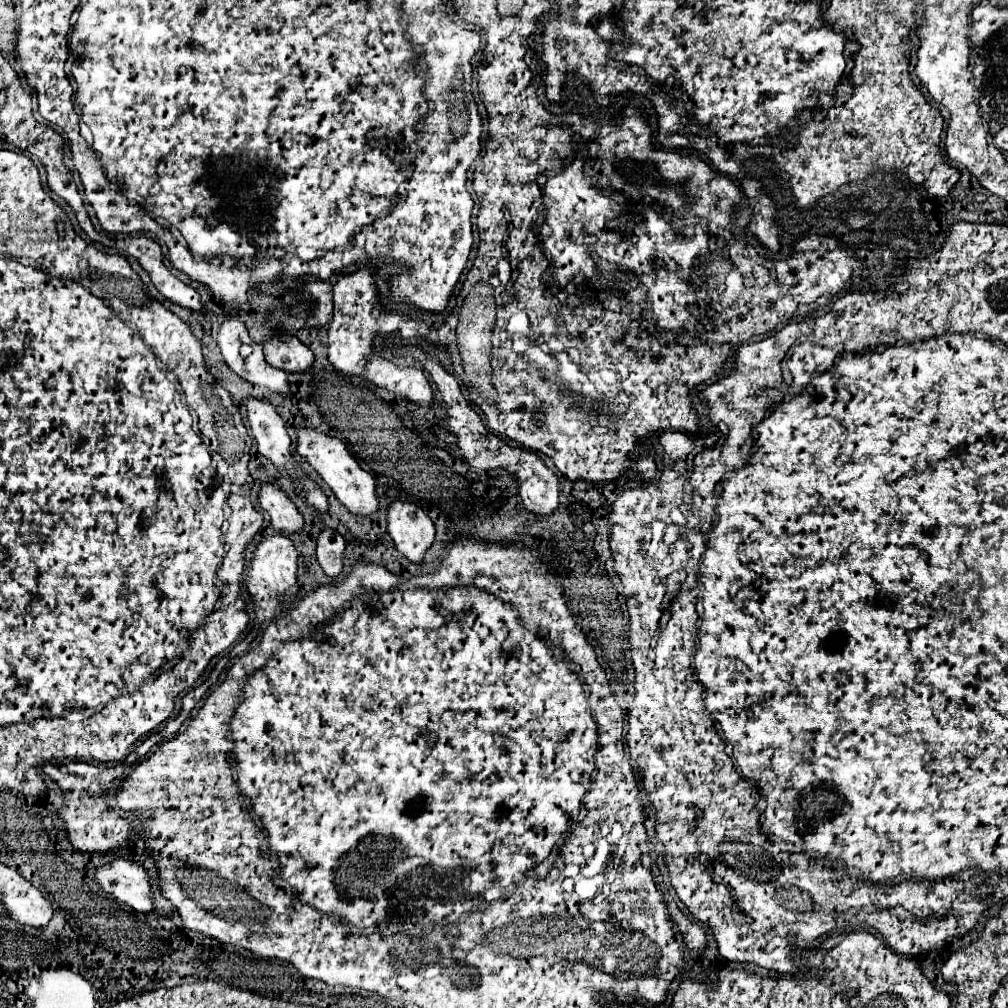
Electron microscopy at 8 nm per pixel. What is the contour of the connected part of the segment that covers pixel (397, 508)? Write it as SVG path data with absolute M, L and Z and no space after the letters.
M395 500L387 510L387 532L395 548L411 562L421 562L425 550L433 544L435 526L431 518L411 502Z

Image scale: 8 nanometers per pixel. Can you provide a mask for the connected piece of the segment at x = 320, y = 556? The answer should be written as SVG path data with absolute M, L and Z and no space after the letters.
M331 528L321 530L321 534L317 536L315 556L317 556L317 562L327 576L335 578L335 576L341 574L343 550L345 550L345 540L343 540L341 534L337 534Z

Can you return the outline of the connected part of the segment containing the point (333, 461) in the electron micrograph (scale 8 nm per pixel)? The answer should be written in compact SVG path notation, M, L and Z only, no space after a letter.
M297 426L297 446L295 446L295 452L323 478L323 482L333 490L337 500L345 508L349 508L349 512L361 514L361 516L369 516L369 514L373 514L377 510L379 498L377 498L377 492L375 492L373 476L359 468L357 460L347 452L345 444L339 438Z

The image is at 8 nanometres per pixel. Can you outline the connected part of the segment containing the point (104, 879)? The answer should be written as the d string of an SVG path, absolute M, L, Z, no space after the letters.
M115 858L109 864L97 866L93 880L115 900L127 904L135 912L151 912L153 900L151 900L151 888L149 888L149 876L141 876L143 866L139 866L133 860Z

